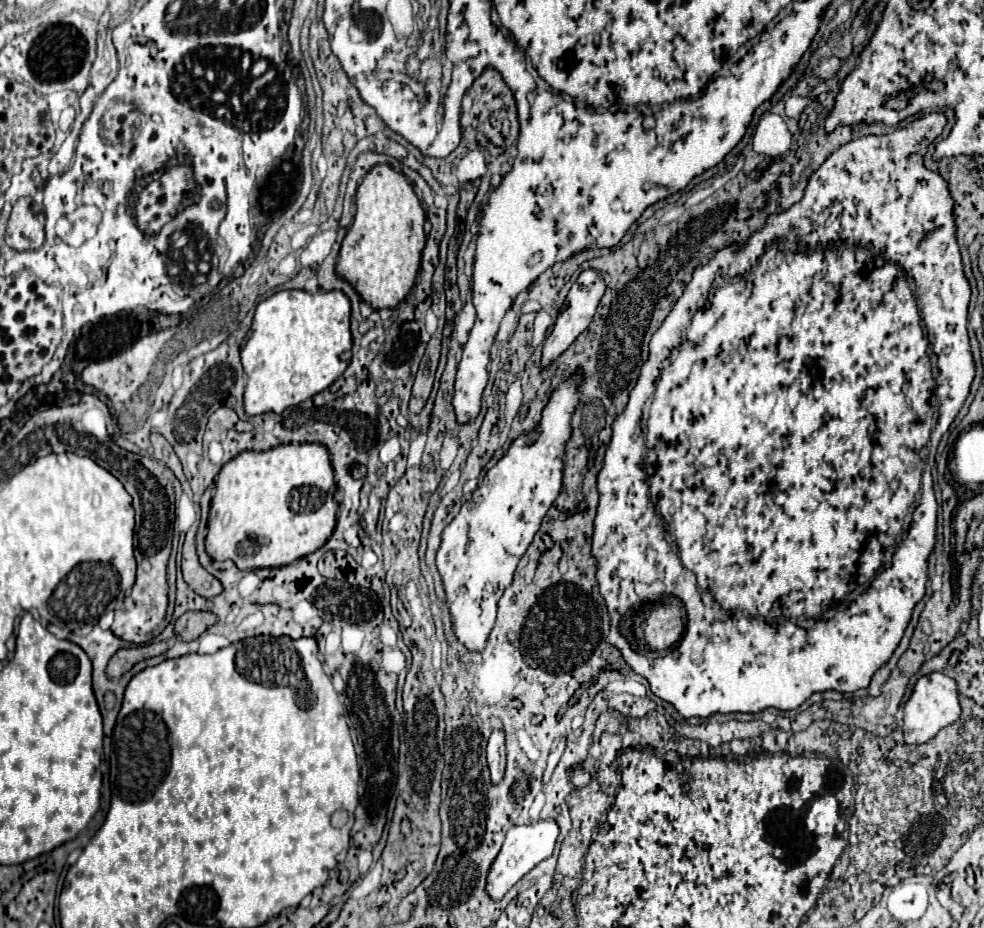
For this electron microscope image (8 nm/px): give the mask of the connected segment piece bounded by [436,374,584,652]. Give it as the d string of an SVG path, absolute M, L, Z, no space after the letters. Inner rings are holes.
M572 374L558 384L538 426L510 444L496 466L486 472L472 498L464 502L460 514L442 532L436 566L442 576L454 634L470 652L484 650L496 620L498 600L510 586L512 574L538 532L542 518L560 494L564 446L572 434L570 420L580 402L582 382L580 374Z

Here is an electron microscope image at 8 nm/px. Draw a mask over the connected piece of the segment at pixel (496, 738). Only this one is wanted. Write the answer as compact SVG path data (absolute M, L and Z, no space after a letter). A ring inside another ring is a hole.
M494 730L488 740L488 768L490 768L490 780L492 784L498 784L504 778L506 770L506 750L504 750L504 732Z

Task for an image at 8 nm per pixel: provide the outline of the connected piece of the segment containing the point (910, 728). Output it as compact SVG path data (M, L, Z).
M932 672L928 676L922 676L910 694L910 698L902 706L904 712L904 722L902 722L902 732L904 740L908 744L922 744L928 742L938 734L940 728L956 722L960 718L960 704L958 704L958 688L956 682L942 674L942 672Z

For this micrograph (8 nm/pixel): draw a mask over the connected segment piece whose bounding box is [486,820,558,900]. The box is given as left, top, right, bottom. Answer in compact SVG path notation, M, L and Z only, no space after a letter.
M540 820L540 822L534 822L534 824L510 828L508 834L506 834L506 838L504 838L502 850L498 852L498 856L492 862L492 868L488 872L488 880L486 880L486 892L488 892L488 896L492 900L500 900L538 862L542 862L548 856L552 856L556 838L558 838L558 824L554 820Z

